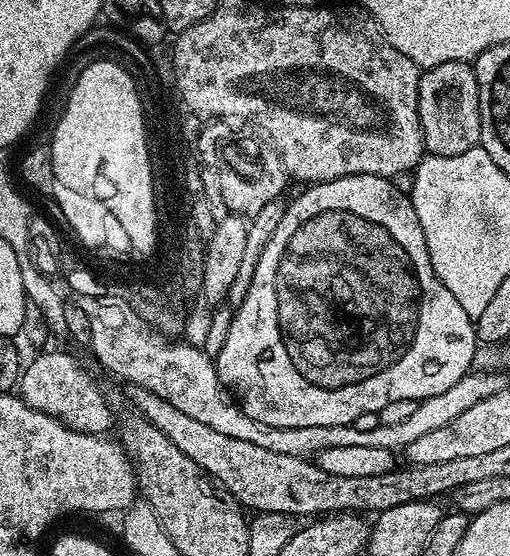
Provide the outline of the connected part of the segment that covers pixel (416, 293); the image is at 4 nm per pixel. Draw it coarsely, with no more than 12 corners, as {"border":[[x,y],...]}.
{"border":[[386,178],[288,202],[214,359],[350,426],[458,384],[473,319]]}

